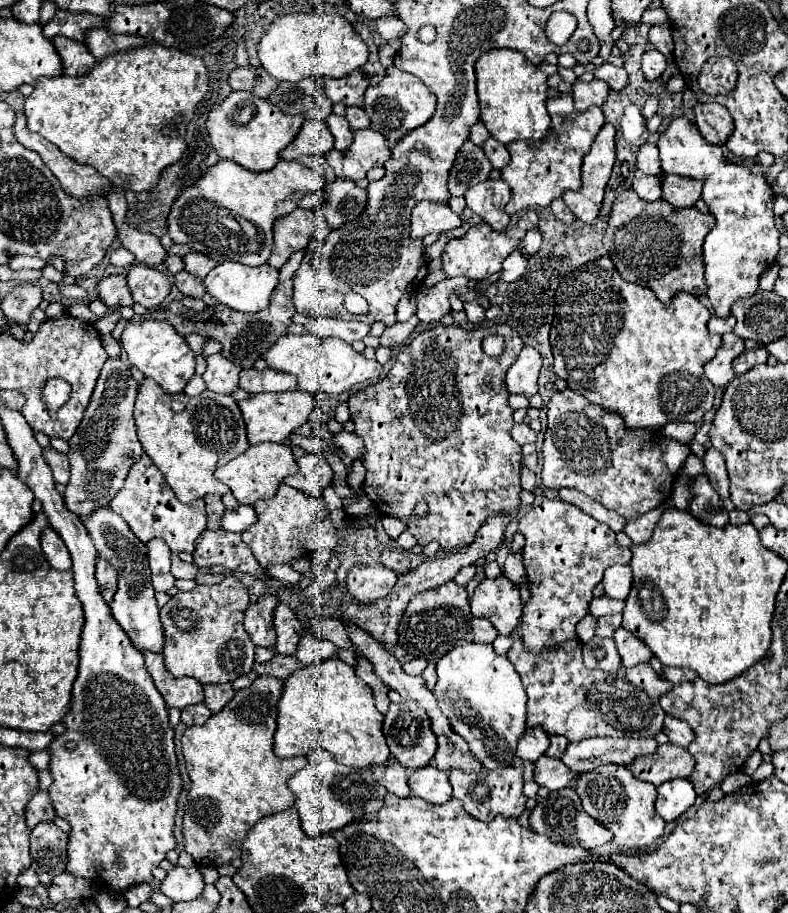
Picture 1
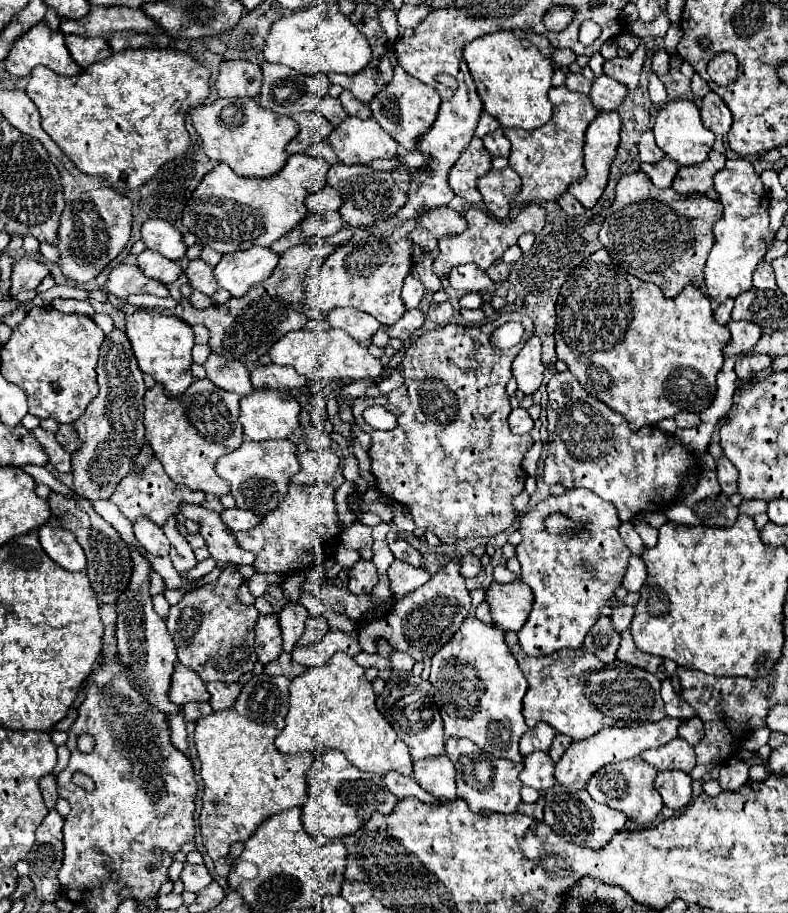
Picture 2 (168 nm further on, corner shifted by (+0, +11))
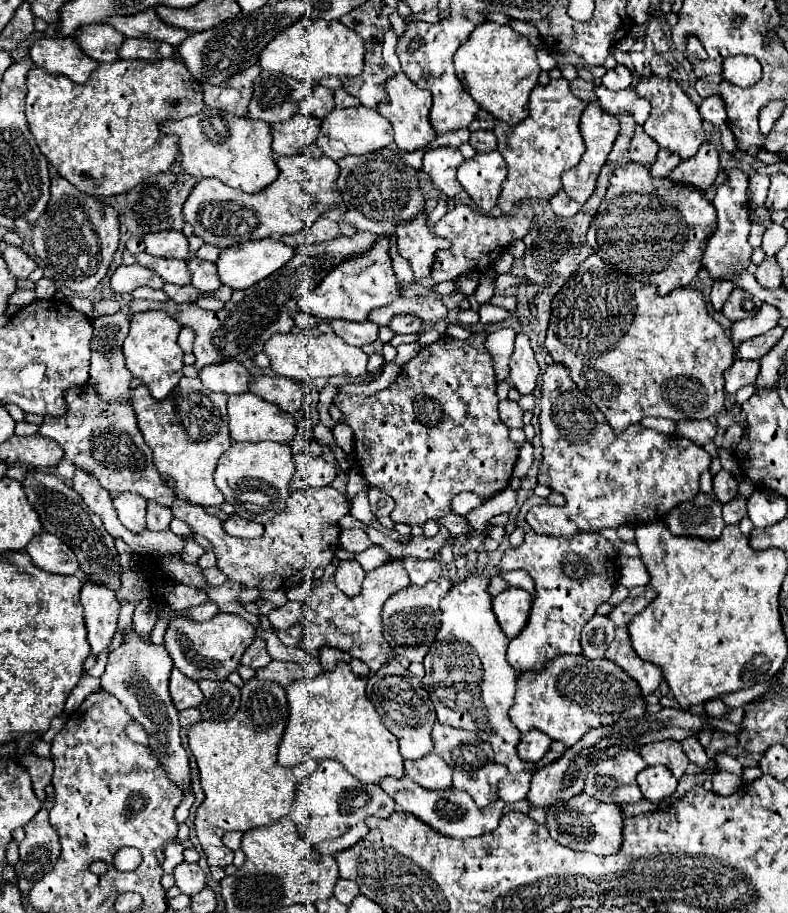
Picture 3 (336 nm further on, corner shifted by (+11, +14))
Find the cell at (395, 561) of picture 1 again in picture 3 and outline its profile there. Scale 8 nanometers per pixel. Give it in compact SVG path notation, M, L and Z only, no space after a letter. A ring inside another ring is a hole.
M407 556L407 558L401 558L401 564L409 572L411 584L417 584L417 586L423 586L431 580L437 580L437 576L441 576L441 566L435 558L419 560L419 558Z

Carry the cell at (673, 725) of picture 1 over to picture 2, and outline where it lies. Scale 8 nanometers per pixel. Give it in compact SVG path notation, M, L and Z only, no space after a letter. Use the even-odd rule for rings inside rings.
M700 717L688 719L688 721L680 727L680 737L686 739L690 745L698 745L700 737L704 737L704 723L700 723Z

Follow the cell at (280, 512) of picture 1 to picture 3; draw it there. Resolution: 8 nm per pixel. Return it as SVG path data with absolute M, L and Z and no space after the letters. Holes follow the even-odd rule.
M331 486L293 490L287 498L285 510L265 524L265 534L261 538L229 536L219 518L189 502L177 502L177 506L173 506L173 516L189 524L193 534L201 534L211 542L217 566L229 576L229 580L237 580L247 588L287 590L295 586L293 582L313 580L313 570L317 566L327 566L333 560L341 532L337 522L349 514L351 508L353 502Z

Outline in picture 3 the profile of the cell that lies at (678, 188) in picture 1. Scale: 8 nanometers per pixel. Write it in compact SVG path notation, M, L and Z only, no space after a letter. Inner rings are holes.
M705 142L693 158L681 162L669 174L673 182L691 184L699 190L707 190L717 176L719 176L719 152L709 142Z

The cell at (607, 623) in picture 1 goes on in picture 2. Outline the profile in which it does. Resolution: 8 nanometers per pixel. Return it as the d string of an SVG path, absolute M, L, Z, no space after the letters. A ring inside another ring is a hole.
M622 605L622 607L616 607L614 611L612 611L612 623L614 623L614 627L616 627L616 631L618 633L622 633L624 629L628 629L630 627L630 621L632 621L632 617L634 617L634 607L628 607L628 605Z

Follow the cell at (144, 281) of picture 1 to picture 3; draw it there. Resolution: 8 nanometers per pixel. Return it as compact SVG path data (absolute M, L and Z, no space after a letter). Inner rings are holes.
M139 252L135 254L135 262L157 272L163 282L171 282L177 286L189 284L189 268L185 260L165 260L165 258L149 256L147 252Z

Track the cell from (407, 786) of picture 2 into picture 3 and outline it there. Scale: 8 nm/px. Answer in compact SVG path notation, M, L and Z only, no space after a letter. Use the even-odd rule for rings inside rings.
M407 776L383 778L379 786L395 800L397 810L415 814L423 822L431 824L437 832L441 832L445 836L451 836L451 838L471 838L471 836L481 836L485 832L495 830L497 824L499 824L499 818L503 816L503 808L505 808L505 802L497 800L497 802L493 802L493 806L487 806L485 810L479 810L475 806L475 802L469 798L469 794L457 792L453 788L425 790L419 784L415 784L413 780L409 780Z

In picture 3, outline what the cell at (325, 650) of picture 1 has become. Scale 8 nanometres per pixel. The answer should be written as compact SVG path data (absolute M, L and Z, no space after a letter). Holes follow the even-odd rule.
M323 646L323 648L319 650L319 664L321 664L323 670L333 670L337 660L345 660L345 662L349 662L351 656L345 654L343 650L333 650L331 646Z

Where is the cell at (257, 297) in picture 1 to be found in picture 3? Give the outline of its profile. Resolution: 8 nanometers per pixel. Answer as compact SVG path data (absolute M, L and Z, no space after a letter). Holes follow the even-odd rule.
M265 238L265 240L253 240L253 242L245 242L245 244L237 244L237 246L221 250L215 264L217 264L217 274L221 278L221 284L225 284L233 290L243 290L243 288L249 288L255 282L267 278L275 270L279 270L285 262L291 260L291 256L293 256L291 246L285 246L283 242L273 240L273 238Z

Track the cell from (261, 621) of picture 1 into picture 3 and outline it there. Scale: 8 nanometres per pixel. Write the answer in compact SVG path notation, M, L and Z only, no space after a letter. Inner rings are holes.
M255 638L241 658L241 664L251 666L251 668L265 668L269 662L271 662L271 656L265 648L265 640L261 638Z

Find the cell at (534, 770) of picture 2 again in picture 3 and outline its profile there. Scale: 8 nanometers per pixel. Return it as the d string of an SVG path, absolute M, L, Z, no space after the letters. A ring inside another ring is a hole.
M523 770L523 772L517 772L517 774L507 774L501 780L501 786L499 786L499 798L505 800L507 804L513 804L517 800L527 798L531 778L533 778L531 770Z

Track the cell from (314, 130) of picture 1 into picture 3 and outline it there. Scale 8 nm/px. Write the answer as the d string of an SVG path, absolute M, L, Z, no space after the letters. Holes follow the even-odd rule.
M295 114L291 120L271 124L275 154L291 156L305 150L317 140L317 134L321 130L319 124L321 122L317 118L305 114Z

